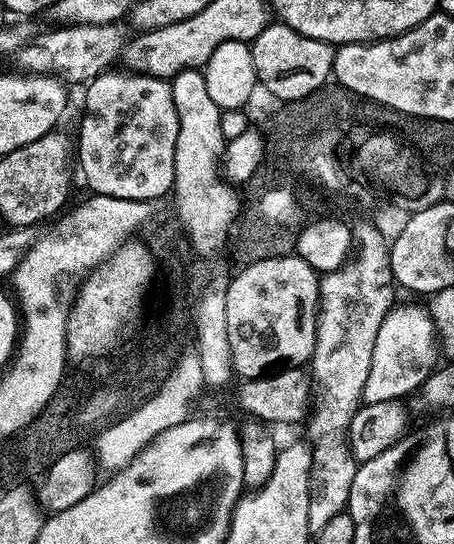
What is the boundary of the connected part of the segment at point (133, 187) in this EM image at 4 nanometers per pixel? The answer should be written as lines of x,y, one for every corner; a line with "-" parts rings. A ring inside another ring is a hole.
116,68
99,74
98,77
87,83
84,94
84,119
80,122
80,140
78,136
78,170
84,173
84,182
89,186
93,195
105,194
106,196
120,197
122,200
150,201
161,199
164,193
173,189
176,177
174,176
174,152
178,144
178,112
174,108
171,85
163,78
154,78
148,74
125,72
119,74

